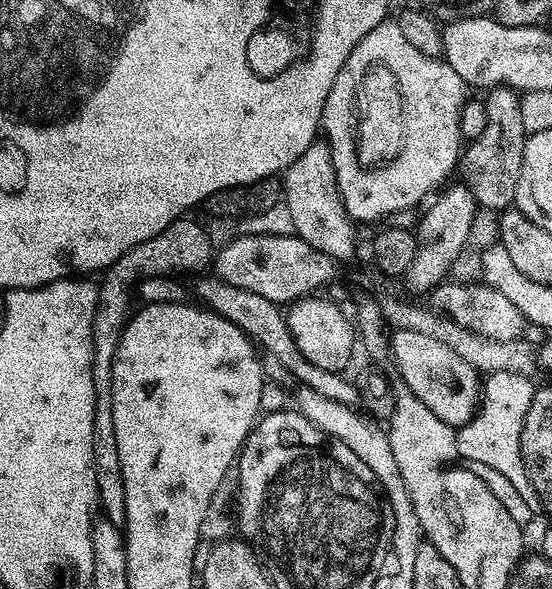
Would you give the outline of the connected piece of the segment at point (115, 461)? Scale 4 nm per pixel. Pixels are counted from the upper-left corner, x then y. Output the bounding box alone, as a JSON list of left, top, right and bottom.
[91,216,213,528]

